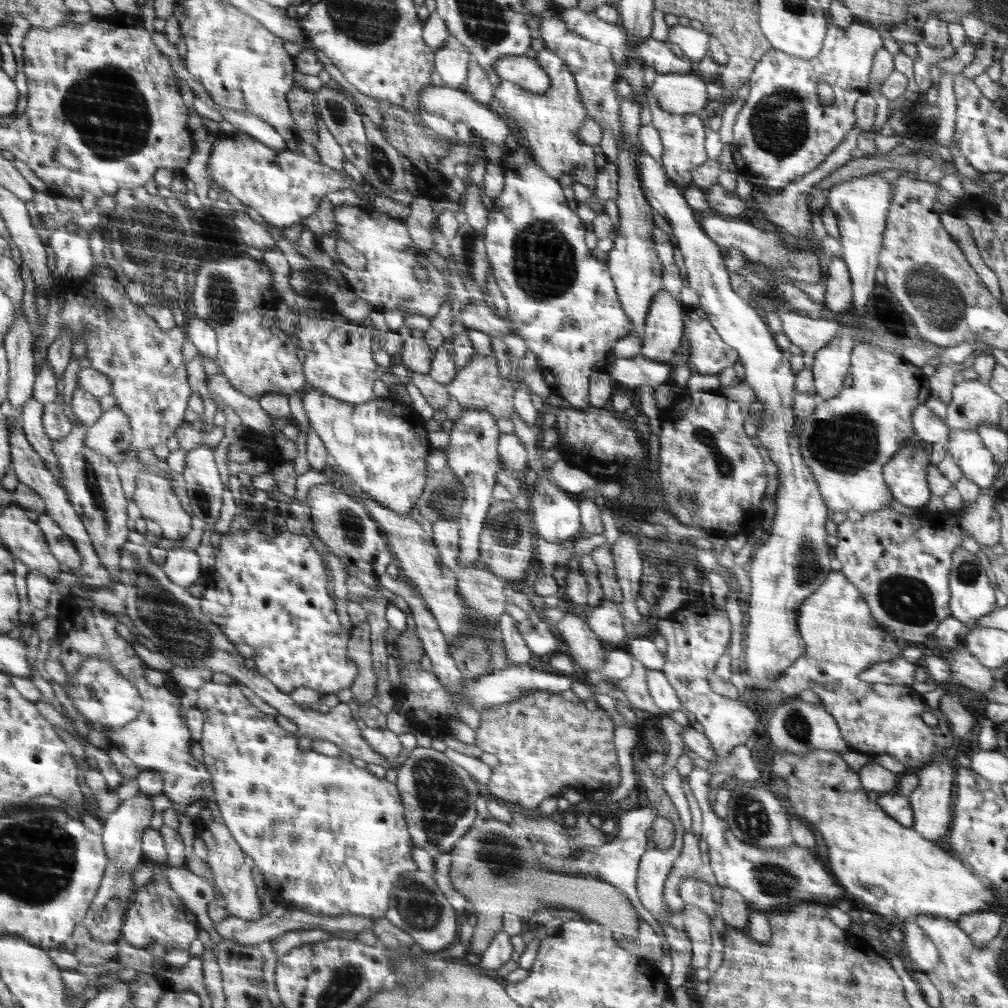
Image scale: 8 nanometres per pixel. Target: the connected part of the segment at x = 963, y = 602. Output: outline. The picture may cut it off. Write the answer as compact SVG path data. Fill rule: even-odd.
M960 547L951 554L951 569L949 572L949 607L951 616L959 619L962 624L973 626L976 619L987 615L997 608L994 596L994 588L987 575L988 570L982 567L982 564L976 557L976 553L966 551Z

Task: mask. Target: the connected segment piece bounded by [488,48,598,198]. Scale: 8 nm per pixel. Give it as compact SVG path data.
M548 48L542 49L535 59L538 64L548 73L551 80L551 87L544 91L543 93L532 92L531 89L526 89L522 85L514 84L513 82L508 82L507 80L502 80L501 83L493 89L493 98L488 104L491 110L494 110L497 115L504 121L506 121L508 127L508 120L511 119L515 122L515 126L519 130L514 130L510 128L510 134L521 132L523 134L521 138L518 139L516 136L511 136L511 143L514 147L524 147L530 152L534 152L534 159L538 161L544 171L555 177L557 180L567 172L573 172L573 180L575 182L580 182L582 186L586 186L590 192L594 192L592 198L596 197L596 173L598 169L594 163L594 151L590 145L584 144L579 139L579 130L582 123L585 121L587 116L587 110L582 102L578 87L576 86L574 76L568 70L567 64L563 61L563 57L560 57L557 53L552 52Z

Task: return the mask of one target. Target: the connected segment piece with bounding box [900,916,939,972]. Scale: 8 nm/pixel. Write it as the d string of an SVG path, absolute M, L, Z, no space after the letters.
M915 916L900 921L904 922L904 940L910 960L920 971L932 970L939 961L939 952L936 945L926 936L926 933L915 923Z

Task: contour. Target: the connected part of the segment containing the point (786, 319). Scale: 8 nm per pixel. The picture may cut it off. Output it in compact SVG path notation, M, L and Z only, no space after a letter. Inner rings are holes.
M782 306L777 308L776 313L782 321L782 331L790 342L803 350L806 368L812 368L816 352L828 346L841 328L838 320L829 314L824 314L821 319L814 319Z

